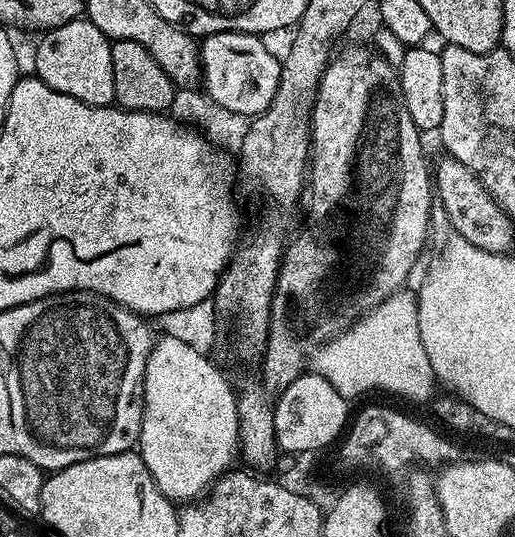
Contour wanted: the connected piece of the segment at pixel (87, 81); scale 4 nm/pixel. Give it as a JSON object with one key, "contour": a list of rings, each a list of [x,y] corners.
{"contour":[[[77,19],[64,23],[55,29],[47,29],[41,34],[38,46],[34,49],[33,72],[52,91],[72,95],[85,105],[115,104],[114,84],[112,83],[112,44],[89,19]]]}

